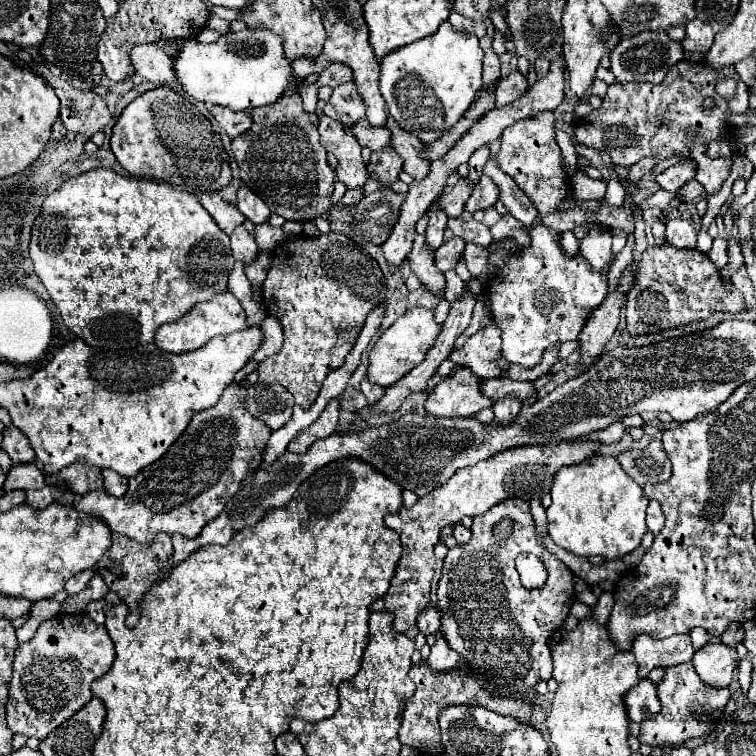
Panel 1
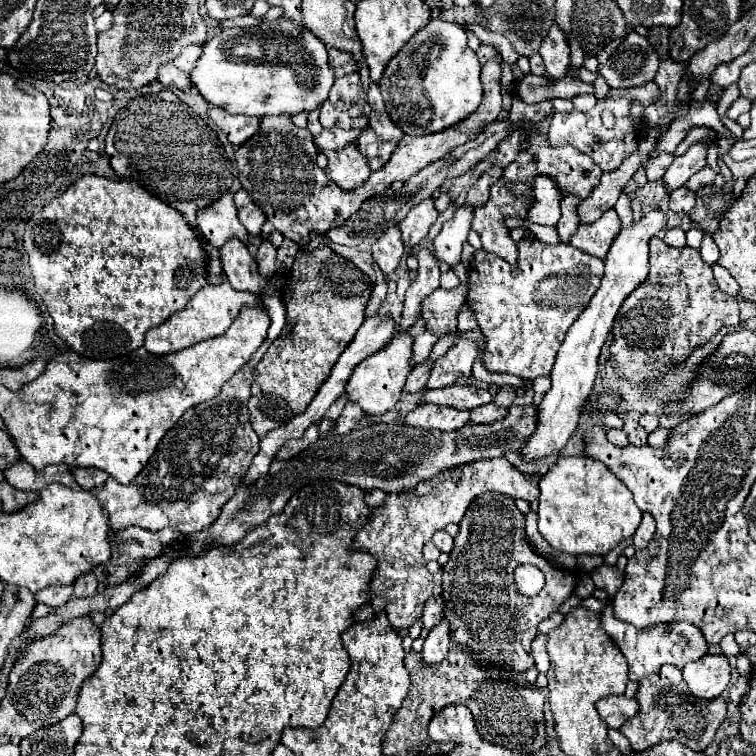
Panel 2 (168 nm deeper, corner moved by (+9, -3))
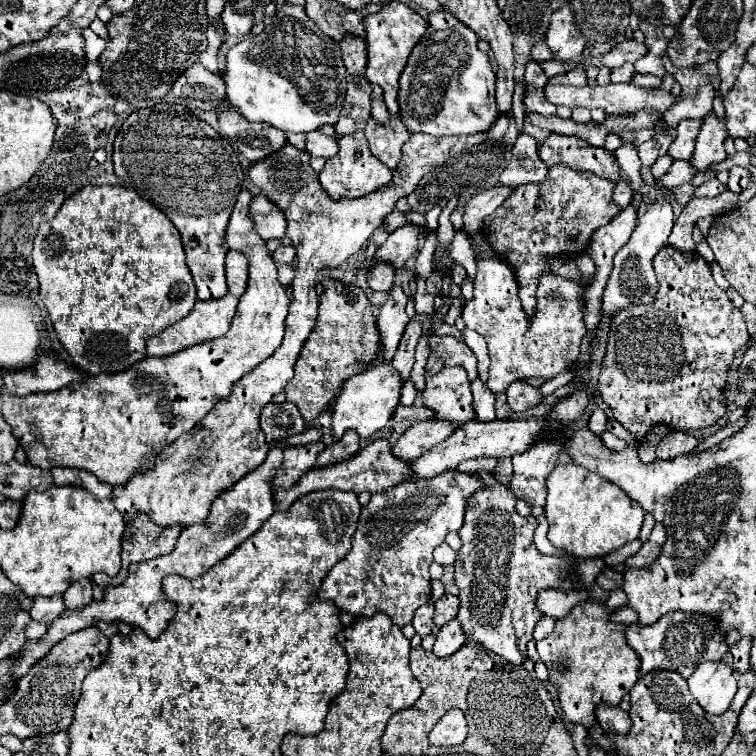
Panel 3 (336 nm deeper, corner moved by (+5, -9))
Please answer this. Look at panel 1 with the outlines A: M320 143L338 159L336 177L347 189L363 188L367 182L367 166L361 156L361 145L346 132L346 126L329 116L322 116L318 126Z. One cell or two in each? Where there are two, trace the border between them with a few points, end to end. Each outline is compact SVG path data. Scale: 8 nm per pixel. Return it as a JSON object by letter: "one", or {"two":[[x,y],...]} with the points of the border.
{"A":"one"}

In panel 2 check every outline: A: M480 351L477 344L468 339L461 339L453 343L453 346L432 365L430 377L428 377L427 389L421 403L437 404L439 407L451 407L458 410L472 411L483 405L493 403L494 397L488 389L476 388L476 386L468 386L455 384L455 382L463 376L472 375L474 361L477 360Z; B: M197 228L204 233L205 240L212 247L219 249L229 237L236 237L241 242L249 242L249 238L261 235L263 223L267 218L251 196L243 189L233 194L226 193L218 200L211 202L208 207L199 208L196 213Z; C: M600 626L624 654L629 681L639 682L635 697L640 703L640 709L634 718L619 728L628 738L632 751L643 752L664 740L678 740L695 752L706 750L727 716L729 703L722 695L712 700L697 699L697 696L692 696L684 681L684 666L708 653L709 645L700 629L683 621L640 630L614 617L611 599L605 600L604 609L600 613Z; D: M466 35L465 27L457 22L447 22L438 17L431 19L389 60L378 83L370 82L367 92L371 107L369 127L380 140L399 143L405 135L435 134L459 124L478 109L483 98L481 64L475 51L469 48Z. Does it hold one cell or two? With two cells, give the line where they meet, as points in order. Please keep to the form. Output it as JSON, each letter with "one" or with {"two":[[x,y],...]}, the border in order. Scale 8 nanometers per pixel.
{"A":{"two":[[454,384],[440,387],[427,389]]},"B":{"two":[[233,196],[232,199],[237,217],[250,235]]},"C":{"two":[[681,669],[673,664],[665,664],[657,672],[645,675],[638,681]]},"D":{"two":[[377,83],[387,114],[405,134]]}}

